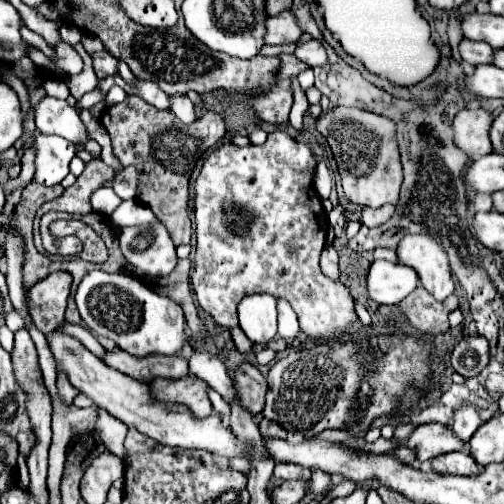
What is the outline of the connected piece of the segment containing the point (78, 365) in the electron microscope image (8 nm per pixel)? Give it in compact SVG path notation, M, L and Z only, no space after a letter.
M52 331L50 335L46 335L46 339L54 355L56 367L64 371L68 381L80 393L84 393L96 407L106 409L112 417L120 419L124 425L136 427L140 433L164 445L184 447L184 449L204 449L226 457L242 455L242 445L218 415L212 415L206 419L194 419L188 409L182 409L182 405L162 405L160 401L152 401L150 389L146 383L138 383L126 377L124 373L118 373L116 369L108 369L108 365L102 359L90 353L76 337L68 333Z

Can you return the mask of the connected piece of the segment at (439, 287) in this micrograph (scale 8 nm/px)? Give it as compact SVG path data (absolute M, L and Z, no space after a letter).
M406 235L398 243L398 261L418 273L420 285L436 299L444 301L454 293L454 281L448 267L448 257L440 243L430 235Z

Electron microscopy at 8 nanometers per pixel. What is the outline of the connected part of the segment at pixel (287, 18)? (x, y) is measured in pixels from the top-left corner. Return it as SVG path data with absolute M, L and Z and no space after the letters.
M284 11L276 17L266 19L266 35L264 43L266 45L282 45L282 43L296 43L302 35L300 27L294 21L294 15L290 11Z

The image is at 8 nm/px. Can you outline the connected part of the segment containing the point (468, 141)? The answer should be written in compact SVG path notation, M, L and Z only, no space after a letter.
M462 109L452 123L454 129L454 145L462 149L470 159L478 159L482 155L492 153L488 129L492 115L484 109Z

